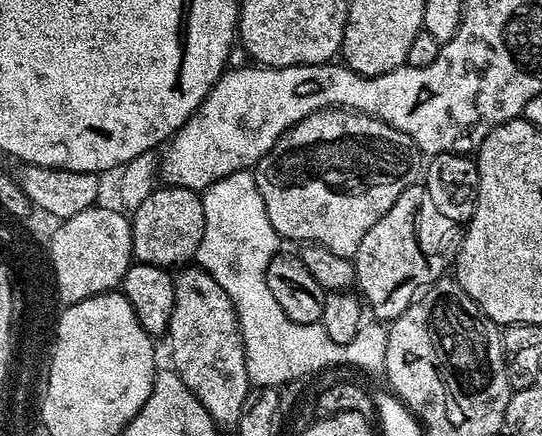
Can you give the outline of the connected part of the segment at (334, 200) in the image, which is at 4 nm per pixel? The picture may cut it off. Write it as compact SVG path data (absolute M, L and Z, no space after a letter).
M323 108L321 112L312 113L308 118L304 118L299 124L288 129L274 143L272 150L268 150L268 154L264 154L264 158L258 161L253 169L253 174L256 178L256 186L260 190L260 198L264 198L264 210L268 210L268 222L272 222L272 226L278 231L278 235L283 241L302 240L301 242L322 244L328 250L332 250L332 254L352 258L356 254L364 234L368 234L368 230L372 230L372 226L376 226L376 222L380 222L380 218L384 218L384 214L388 214L388 210L392 210L392 202L396 202L396 198L400 198L400 194L404 194L404 190L408 190L408 186L419 183L423 168L423 153L419 152L416 142L412 138L408 138L408 134L388 126L383 120L363 116L361 112L352 112L344 108Z

